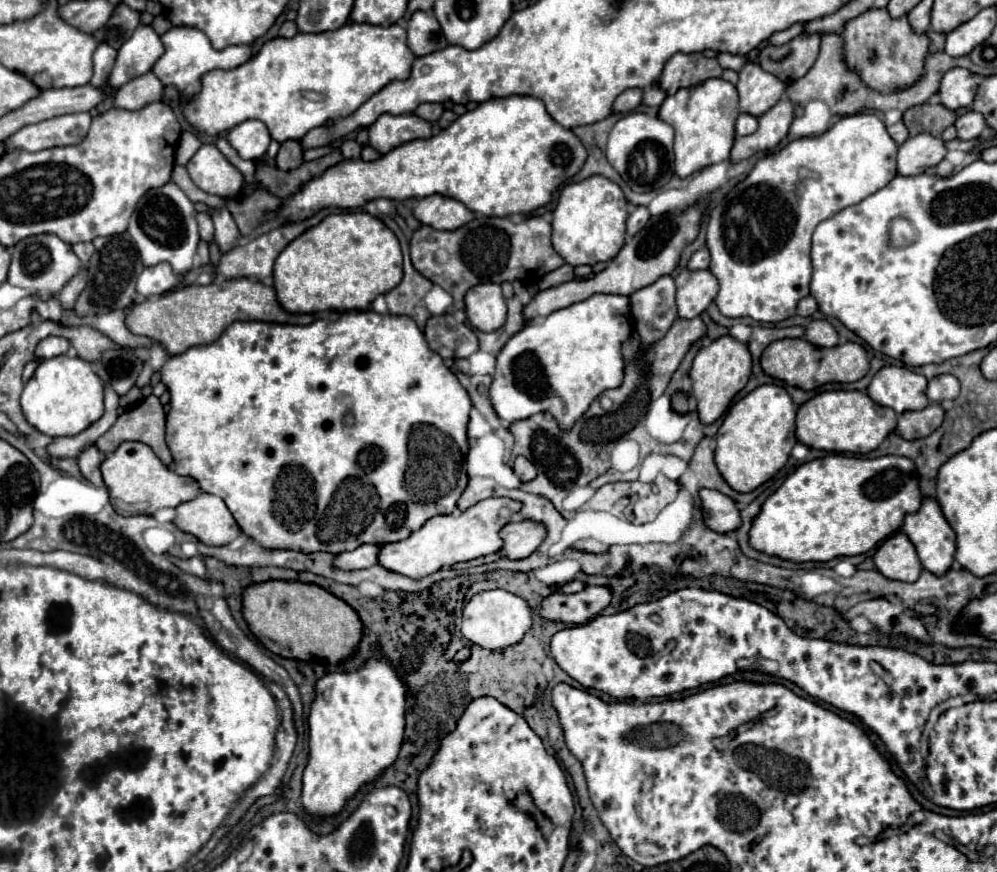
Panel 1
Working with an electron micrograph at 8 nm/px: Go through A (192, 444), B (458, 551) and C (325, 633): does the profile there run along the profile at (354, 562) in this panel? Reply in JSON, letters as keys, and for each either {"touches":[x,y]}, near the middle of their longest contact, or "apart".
{"A":{"touches":[357,547]},"B":{"touches":[377,555]},"C":"apart"}

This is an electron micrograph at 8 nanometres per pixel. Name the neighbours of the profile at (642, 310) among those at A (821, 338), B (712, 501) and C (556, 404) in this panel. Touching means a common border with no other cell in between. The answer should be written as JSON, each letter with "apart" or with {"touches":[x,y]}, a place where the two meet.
{"A":"apart","B":"apart","C":{"touches":[631,315]}}

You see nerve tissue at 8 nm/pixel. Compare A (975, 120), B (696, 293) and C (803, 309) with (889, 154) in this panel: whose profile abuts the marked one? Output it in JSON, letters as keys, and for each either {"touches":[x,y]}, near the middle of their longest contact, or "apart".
{"A":"apart","B":{"touches":[717,282]},"C":{"touches":[799,301]}}

